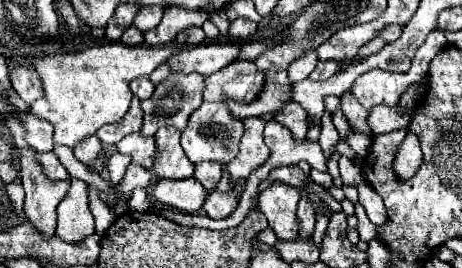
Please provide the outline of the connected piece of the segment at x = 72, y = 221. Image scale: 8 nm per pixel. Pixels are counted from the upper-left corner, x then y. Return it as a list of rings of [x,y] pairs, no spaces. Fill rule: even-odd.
[[[80,179],[70,181],[66,199],[58,205],[56,235],[64,243],[82,243],[94,233],[94,217],[88,209],[88,185]]]

